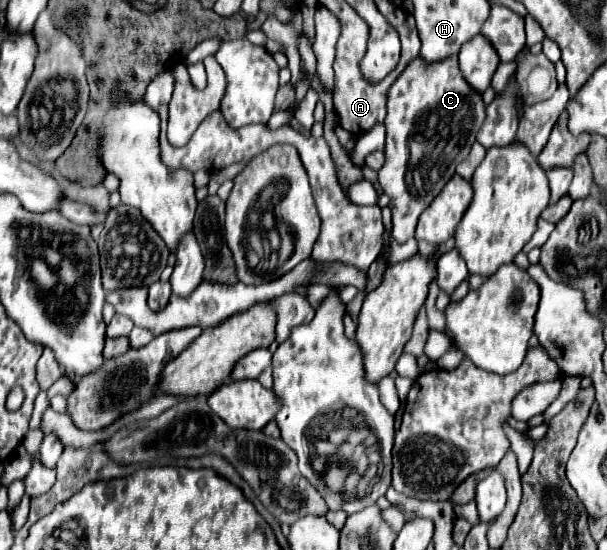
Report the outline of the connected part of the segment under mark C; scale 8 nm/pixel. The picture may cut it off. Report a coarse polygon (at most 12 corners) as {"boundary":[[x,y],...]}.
{"boundary":[[457,57],[393,83],[377,173],[399,243],[469,155],[481,95]]}

